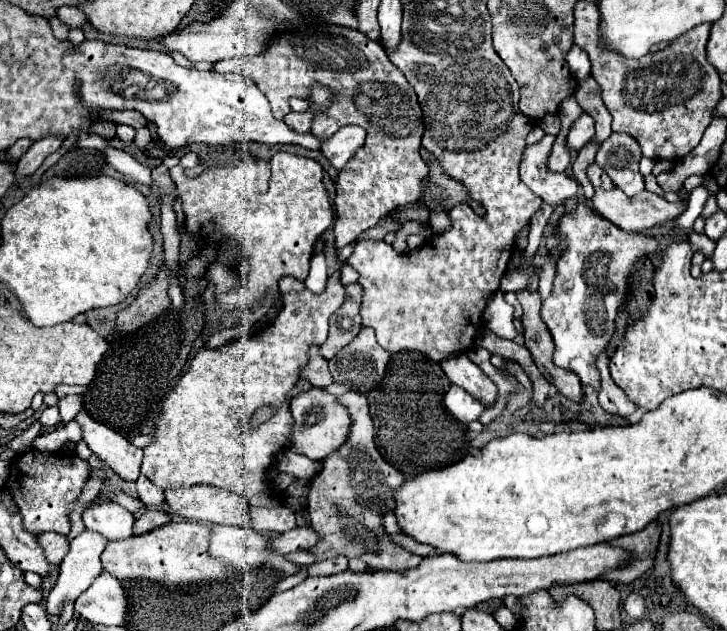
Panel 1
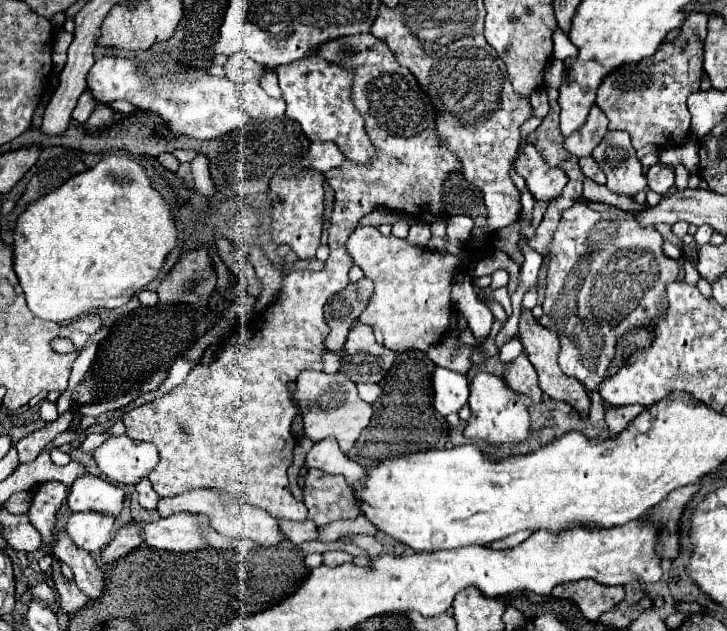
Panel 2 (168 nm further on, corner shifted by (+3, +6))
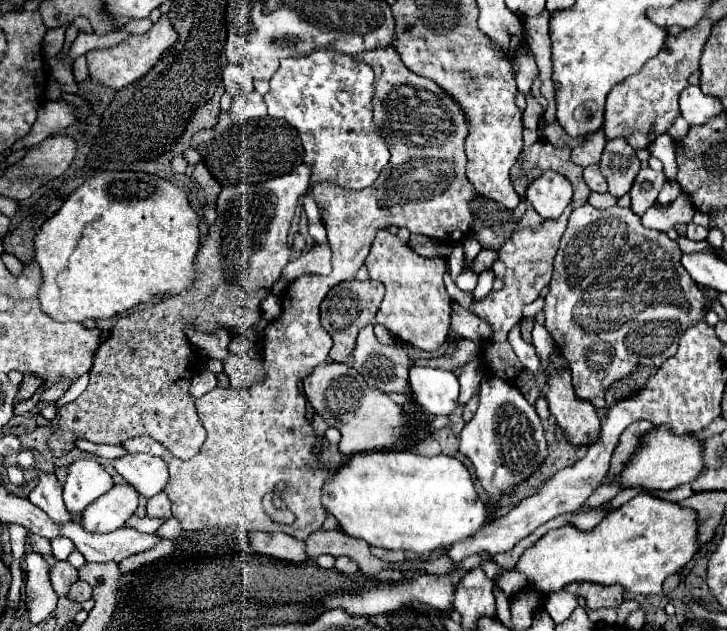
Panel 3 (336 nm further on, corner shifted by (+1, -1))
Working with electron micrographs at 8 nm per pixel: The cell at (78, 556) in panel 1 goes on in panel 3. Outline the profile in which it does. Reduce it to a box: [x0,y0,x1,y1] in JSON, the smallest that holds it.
[81,484,139,532]

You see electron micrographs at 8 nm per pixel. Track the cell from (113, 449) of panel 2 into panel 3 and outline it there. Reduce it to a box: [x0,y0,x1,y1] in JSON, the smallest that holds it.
[113,454,169,498]

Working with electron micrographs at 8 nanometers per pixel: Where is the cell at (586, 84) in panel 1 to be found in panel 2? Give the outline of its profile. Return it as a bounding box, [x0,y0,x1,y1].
[565,105,607,157]

